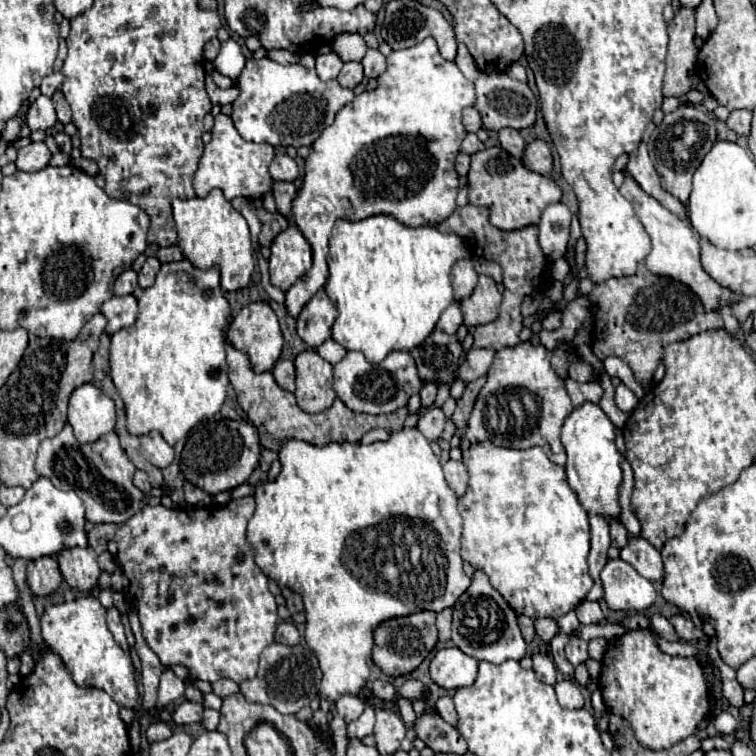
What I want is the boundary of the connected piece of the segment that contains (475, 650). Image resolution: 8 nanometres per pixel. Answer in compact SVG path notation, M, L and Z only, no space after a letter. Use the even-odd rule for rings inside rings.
M475 570L471 586L453 604L453 644L475 660L501 664L505 660L521 660L527 654L527 644L517 626L515 610L491 586L483 570Z

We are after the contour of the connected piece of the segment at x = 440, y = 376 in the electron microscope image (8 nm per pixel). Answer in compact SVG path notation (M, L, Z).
M435 330L425 338L421 346L413 348L411 354L417 362L421 380L441 386L453 382L463 346L455 334L449 336L441 330Z

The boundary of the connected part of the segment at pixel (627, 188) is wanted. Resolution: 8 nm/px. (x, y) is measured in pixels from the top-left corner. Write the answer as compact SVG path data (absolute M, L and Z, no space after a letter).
M625 176L623 186L619 188L621 194L633 204L637 218L641 220L641 224L645 226L645 232L651 238L651 252L645 258L645 266L659 276L669 276L675 278L683 284L687 284L693 292L699 294L699 298L703 300L707 310L717 310L723 304L733 304L737 300L737 294L733 294L731 290L719 286L701 266L699 262L699 238L697 232L693 230L693 226L689 222L679 220L673 212L669 212L665 206L661 206L653 196L649 196L647 192L643 192L639 188L639 184L633 180L633 176Z

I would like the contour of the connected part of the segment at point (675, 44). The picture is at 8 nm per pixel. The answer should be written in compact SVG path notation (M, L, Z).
M683 6L675 12L669 24L669 50L667 50L667 70L663 80L663 96L679 98L691 90L689 70L697 58L695 46L695 9Z

